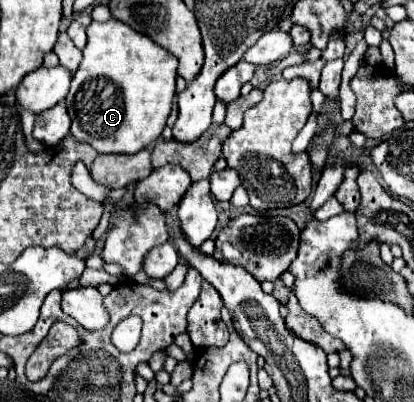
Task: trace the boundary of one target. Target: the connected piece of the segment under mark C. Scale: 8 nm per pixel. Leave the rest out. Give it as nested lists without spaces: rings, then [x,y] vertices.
[[[111,18],[107,22],[91,22],[87,26],[87,46],[83,48],[83,60],[81,60],[81,66],[77,68],[75,76],[73,76],[73,82],[71,82],[71,90],[65,98],[65,104],[67,104],[67,110],[69,110],[69,116],[71,116],[71,134],[81,138],[81,142],[89,142],[99,154],[135,154],[143,148],[147,148],[151,142],[155,142],[163,128],[165,128],[165,122],[167,122],[167,116],[171,112],[171,106],[173,106],[173,98],[175,98],[175,76],[177,76],[177,58],[173,54],[169,54],[165,48],[161,48],[157,42],[153,42],[151,38],[147,38],[145,34],[141,32],[135,32],[131,26]]]

